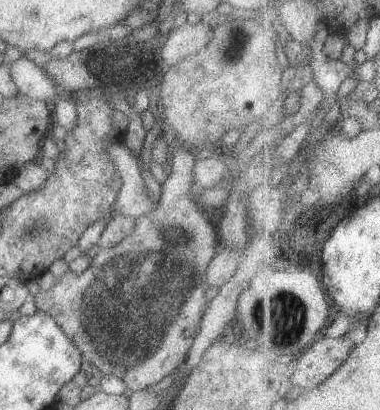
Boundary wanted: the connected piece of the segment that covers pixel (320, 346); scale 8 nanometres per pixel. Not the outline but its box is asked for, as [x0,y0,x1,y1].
[292,336,354,389]

